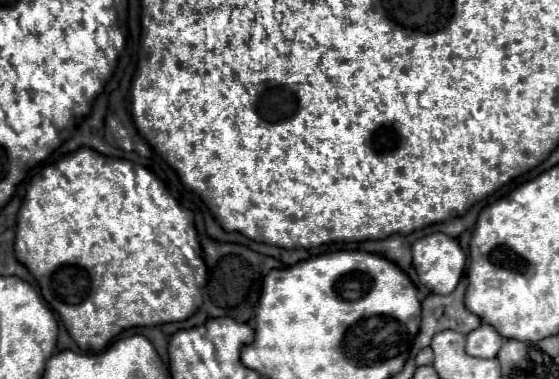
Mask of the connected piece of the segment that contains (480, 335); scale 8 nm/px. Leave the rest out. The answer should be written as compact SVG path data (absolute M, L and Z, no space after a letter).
M481 324L479 328L475 328L473 332L467 334L467 346L465 350L469 352L469 356L477 356L477 358L495 358L499 348L503 344L501 334L491 326L491 324Z

